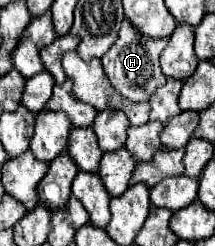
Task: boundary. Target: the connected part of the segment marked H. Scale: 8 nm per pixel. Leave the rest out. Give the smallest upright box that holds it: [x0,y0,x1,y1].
[101,20,167,102]

